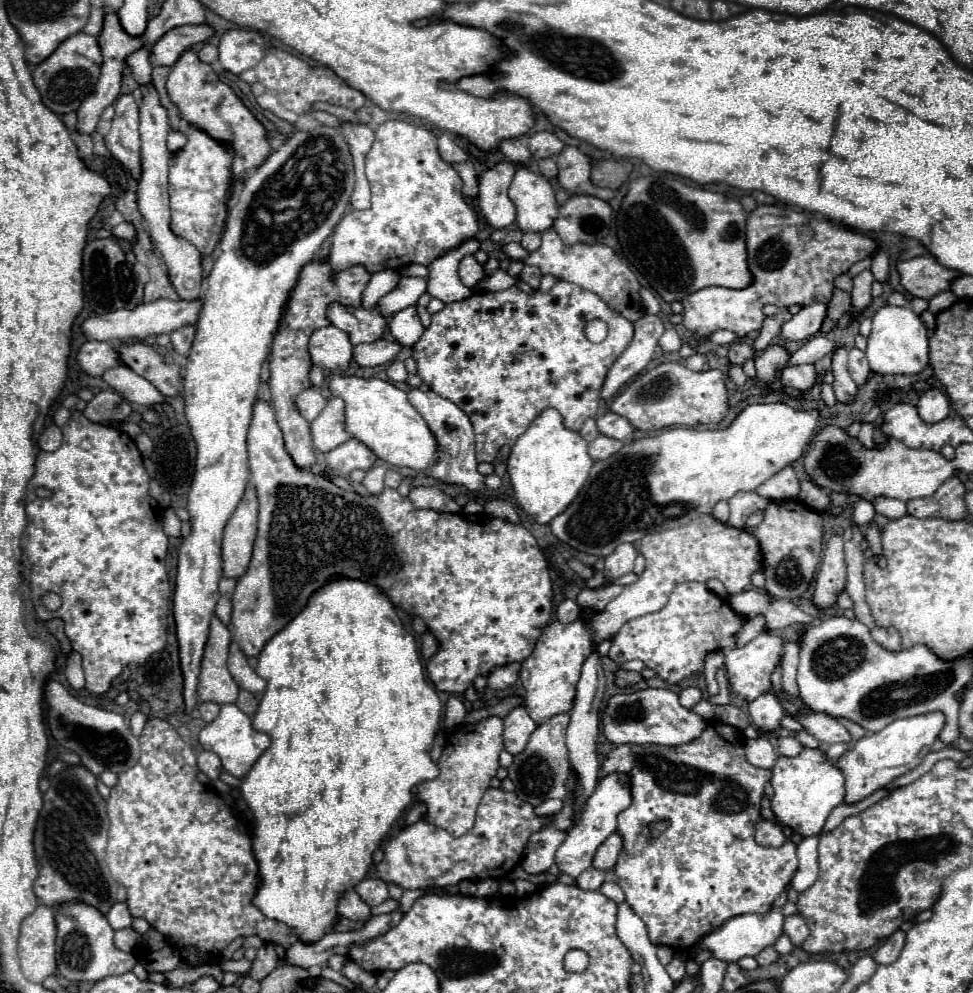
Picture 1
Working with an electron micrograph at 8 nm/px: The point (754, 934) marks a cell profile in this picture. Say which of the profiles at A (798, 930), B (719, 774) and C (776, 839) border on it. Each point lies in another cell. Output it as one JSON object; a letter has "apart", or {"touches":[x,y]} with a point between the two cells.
{"A":{"touches":[783,925]},"B":{"touches":[729,919]},"C":"apart"}

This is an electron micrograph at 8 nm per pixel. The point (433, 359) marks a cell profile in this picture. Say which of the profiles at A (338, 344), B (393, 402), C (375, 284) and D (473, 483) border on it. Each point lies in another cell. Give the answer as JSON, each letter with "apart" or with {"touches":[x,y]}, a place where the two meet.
{"A":"apart","B":"apart","C":"apart","D":{"touches":[464,413]}}

